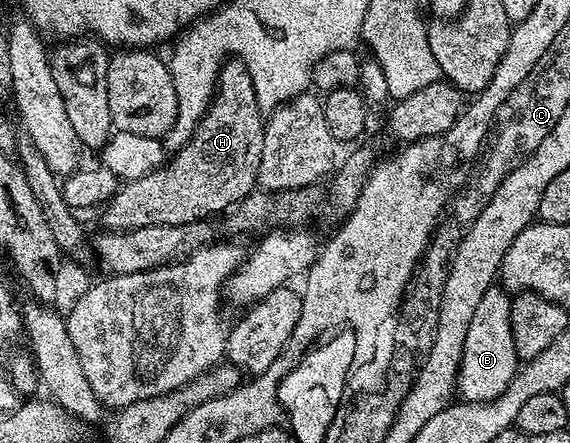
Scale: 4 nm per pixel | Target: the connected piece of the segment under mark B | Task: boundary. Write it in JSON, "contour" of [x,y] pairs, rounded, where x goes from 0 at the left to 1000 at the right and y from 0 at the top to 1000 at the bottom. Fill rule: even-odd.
{"contour":[[[858,646],[854,659],[847,659],[847,677],[833,693],[826,731],[819,731],[800,876],[800,887],[818,907],[860,907],[868,894],[882,894],[907,847],[911,810],[904,795],[904,758],[896,758],[898,684],[895,657],[884,646]]]}

